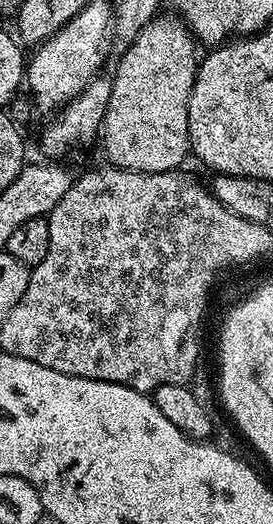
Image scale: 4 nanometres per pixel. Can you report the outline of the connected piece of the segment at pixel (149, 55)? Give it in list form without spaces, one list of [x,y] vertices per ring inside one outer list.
[[[177,18],[174,19],[151,19],[150,24],[121,52],[118,68],[112,74],[112,93],[108,97],[100,132],[100,144],[109,166],[140,173],[164,173],[181,168],[186,151],[188,155],[191,150],[188,101],[200,59],[197,54],[194,56],[194,36]]]

